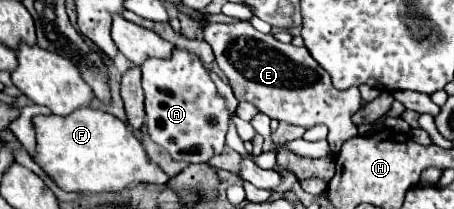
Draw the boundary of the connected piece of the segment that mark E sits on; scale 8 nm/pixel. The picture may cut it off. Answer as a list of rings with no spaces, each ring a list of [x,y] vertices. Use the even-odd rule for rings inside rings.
[[[231,22],[231,24],[205,24],[203,38],[213,48],[215,60],[219,68],[227,74],[229,84],[239,102],[251,102],[257,106],[259,112],[267,114],[269,118],[283,120],[295,126],[311,128],[315,124],[325,124],[329,128],[329,148],[335,156],[341,150],[341,144],[353,136],[357,136],[357,126],[353,124],[351,116],[361,108],[361,94],[359,88],[337,90],[333,88],[329,74],[309,56],[309,50],[297,48],[293,44],[281,44],[273,34],[257,32],[249,22]]]

